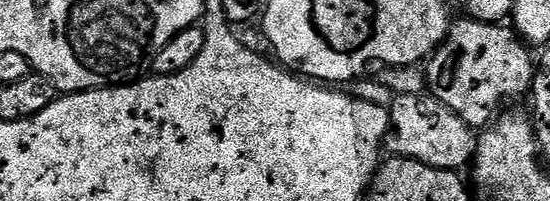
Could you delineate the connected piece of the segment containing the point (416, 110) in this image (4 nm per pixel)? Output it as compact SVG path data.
M404 94L395 96L393 101L389 108L391 128L383 139L383 148L391 156L418 160L432 168L457 171L473 160L477 147L473 128L438 99Z

